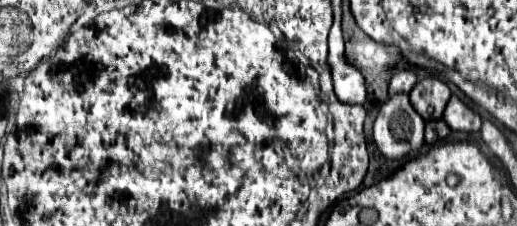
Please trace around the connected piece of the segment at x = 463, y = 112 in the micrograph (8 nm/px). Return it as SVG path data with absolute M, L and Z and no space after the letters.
M452 97L448 101L448 107L442 117L452 131L466 131L466 133L478 133L482 129L482 119L478 113L474 113L470 107L466 107L458 97Z

